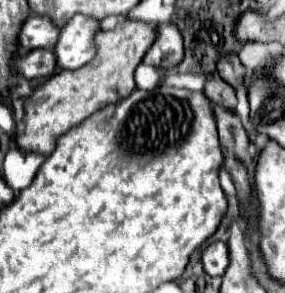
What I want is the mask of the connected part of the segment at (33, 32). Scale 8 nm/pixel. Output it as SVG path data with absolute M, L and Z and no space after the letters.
M29 16L17 36L19 50L35 50L35 48L49 48L57 42L57 26L49 22L49 18Z

